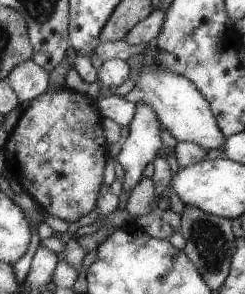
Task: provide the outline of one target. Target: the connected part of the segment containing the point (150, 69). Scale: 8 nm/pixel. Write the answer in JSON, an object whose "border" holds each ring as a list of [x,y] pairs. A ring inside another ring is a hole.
{"border":[[[144,57],[143,62],[129,64],[131,70],[136,73],[137,79],[135,79],[135,85],[121,99],[125,99],[129,103],[147,105],[153,111],[159,125],[167,129],[176,142],[194,143],[205,151],[223,149],[225,135],[219,131],[210,107],[199,93],[197,85],[187,81],[181,75],[161,69],[159,65],[151,63],[147,57]]]}

